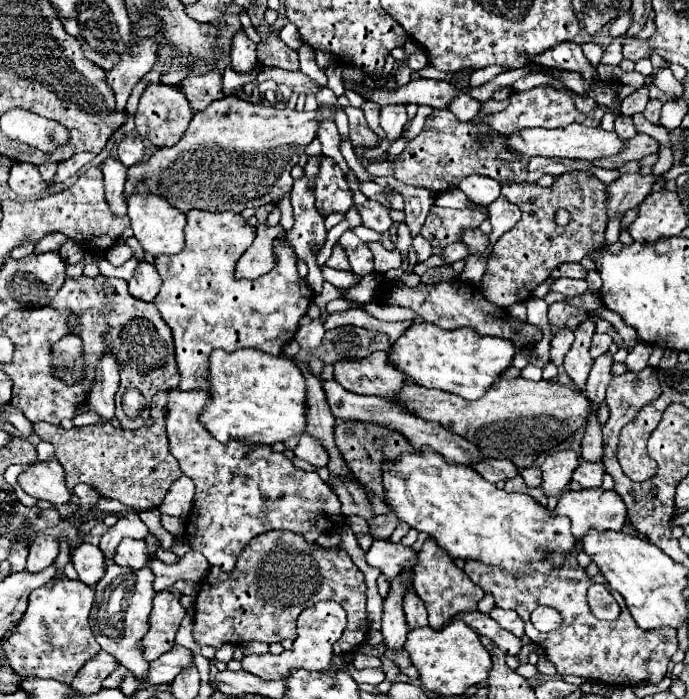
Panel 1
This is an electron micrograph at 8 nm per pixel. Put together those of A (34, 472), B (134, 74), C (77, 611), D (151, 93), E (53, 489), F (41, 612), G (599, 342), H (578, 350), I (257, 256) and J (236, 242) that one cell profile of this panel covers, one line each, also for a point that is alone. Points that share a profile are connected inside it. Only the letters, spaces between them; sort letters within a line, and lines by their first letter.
A E
B
C F
D
G
H
I
J

